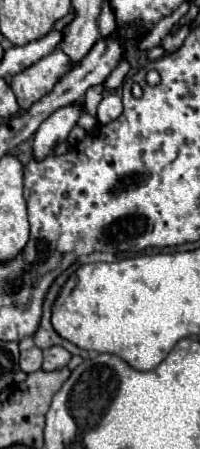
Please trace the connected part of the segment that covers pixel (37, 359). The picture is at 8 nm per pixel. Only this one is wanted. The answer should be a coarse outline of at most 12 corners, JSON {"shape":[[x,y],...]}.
{"shape":[[30,347],[20,353],[24,373],[42,367],[42,351]]}

